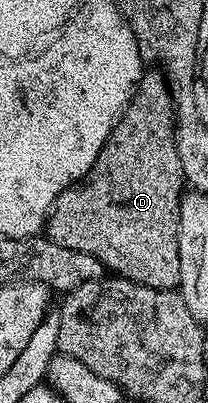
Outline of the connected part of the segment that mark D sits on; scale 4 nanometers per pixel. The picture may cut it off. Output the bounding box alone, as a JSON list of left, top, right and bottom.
[45,71,185,290]

